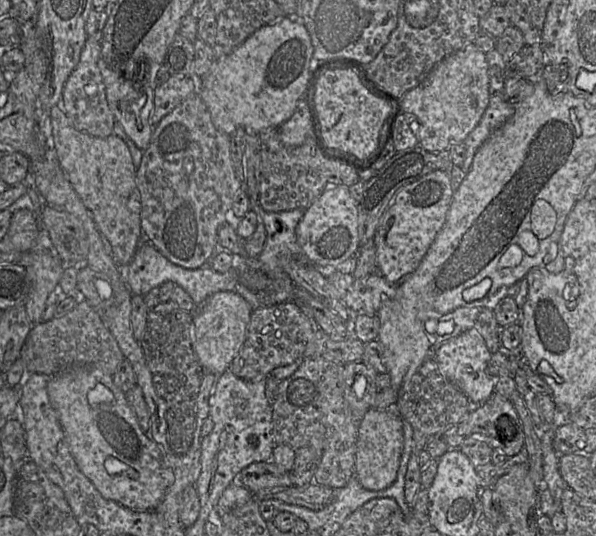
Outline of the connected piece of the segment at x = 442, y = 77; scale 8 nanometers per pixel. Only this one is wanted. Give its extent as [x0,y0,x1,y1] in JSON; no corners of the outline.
[402,43,489,152]

